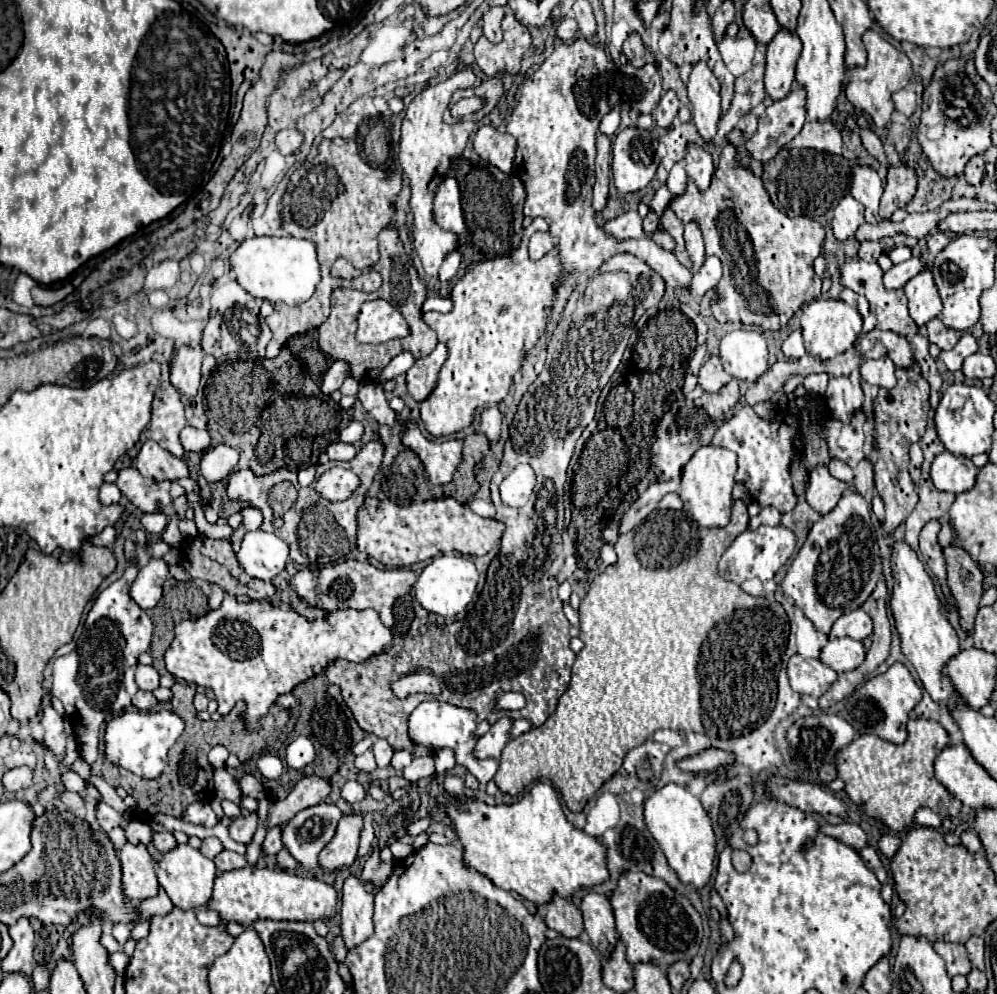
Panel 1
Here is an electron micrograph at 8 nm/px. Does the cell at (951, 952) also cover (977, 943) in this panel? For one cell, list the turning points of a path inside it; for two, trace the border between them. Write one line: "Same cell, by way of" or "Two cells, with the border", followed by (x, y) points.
Two cells, with the border (964, 944), (964, 946), (967, 948), (967, 953), (969, 959), (971, 960), (972, 968)

